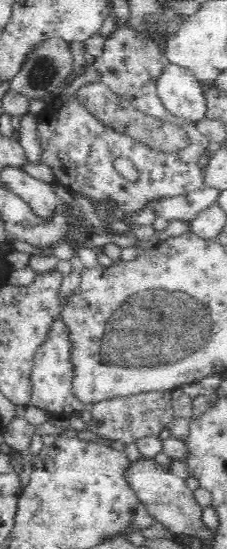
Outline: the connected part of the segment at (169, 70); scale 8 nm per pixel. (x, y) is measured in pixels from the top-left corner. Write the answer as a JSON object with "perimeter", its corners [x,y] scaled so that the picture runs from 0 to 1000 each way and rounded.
{"perimeter":[[[740,117],[692,144],[692,171],[718,193],[789,222],[907,215],[907,157],[819,124]]]}

